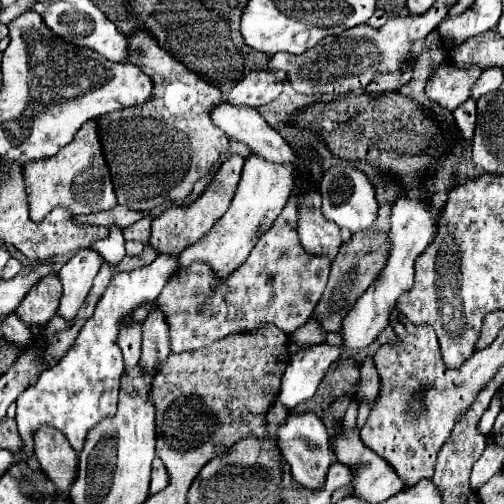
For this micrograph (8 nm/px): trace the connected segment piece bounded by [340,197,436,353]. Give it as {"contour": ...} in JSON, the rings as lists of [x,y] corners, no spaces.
{"contour":[[[400,197],[396,199],[396,203],[392,205],[392,213],[390,213],[390,231],[388,231],[388,239],[390,239],[390,249],[388,249],[388,263],[384,265],[384,269],[380,271],[378,279],[368,287],[368,291],[358,299],[358,303],[354,305],[354,309],[344,317],[342,321],[342,345],[340,351],[350,351],[350,353],[358,353],[368,349],[376,337],[388,327],[388,319],[390,313],[396,305],[396,301],[400,299],[402,293],[406,293],[412,283],[414,283],[414,261],[416,257],[430,245],[432,237],[436,233],[434,223],[430,221],[430,213],[428,213],[428,205],[420,199],[410,199],[410,197]]]}

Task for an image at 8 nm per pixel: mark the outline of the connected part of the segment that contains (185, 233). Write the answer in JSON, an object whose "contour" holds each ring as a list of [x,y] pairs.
{"contour":[[[230,157],[222,163],[222,167],[216,171],[212,183],[208,185],[208,189],[202,193],[202,197],[198,201],[194,201],[188,207],[172,207],[166,209],[162,215],[158,215],[158,219],[152,221],[152,233],[150,233],[150,241],[148,245],[158,253],[158,255],[180,255],[188,245],[200,241],[216,223],[216,219],[220,219],[220,215],[224,215],[224,211],[230,205],[230,199],[236,191],[236,185],[240,181],[240,173],[242,173],[242,165],[244,159],[242,157]]]}

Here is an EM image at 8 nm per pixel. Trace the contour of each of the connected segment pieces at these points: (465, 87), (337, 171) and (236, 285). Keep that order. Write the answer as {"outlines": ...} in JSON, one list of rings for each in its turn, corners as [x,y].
{"outlines":[[[[448,59],[448,63],[436,69],[430,77],[426,85],[428,97],[438,101],[442,107],[458,107],[470,97],[470,87],[480,77],[480,73],[482,71],[478,67],[456,69]]],[[[336,165],[330,167],[324,177],[318,183],[318,191],[322,195],[322,215],[330,221],[334,221],[340,229],[348,229],[350,233],[358,233],[358,231],[368,231],[370,227],[374,227],[376,219],[378,219],[378,199],[376,199],[376,189],[372,185],[372,181],[358,171],[352,165]]],[[[288,201],[274,225],[250,251],[248,259],[224,283],[220,283],[216,291],[210,289],[214,275],[206,263],[180,267],[162,289],[156,303],[134,309],[122,319],[122,325],[128,321],[142,323],[150,309],[158,305],[166,313],[174,353],[208,347],[212,341],[224,339],[232,333],[252,331],[260,323],[272,323],[286,335],[294,333],[312,317],[312,311],[326,287],[331,266],[328,257],[311,255],[303,249],[296,235],[296,221],[296,201]]]]}

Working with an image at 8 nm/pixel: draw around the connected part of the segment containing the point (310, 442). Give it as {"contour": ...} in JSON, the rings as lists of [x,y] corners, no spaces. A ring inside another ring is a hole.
{"contour":[[[288,413],[288,419],[280,423],[278,449],[284,461],[290,465],[292,477],[296,483],[308,489],[318,489],[324,485],[326,471],[332,465],[332,455],[330,455],[330,445],[328,445],[328,431],[320,417],[312,413],[304,413],[304,415]]]}

